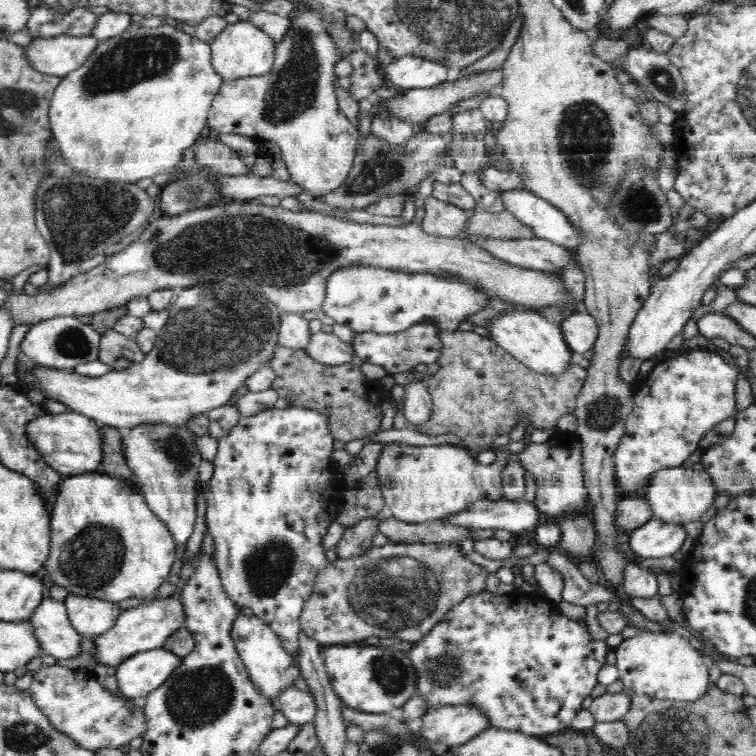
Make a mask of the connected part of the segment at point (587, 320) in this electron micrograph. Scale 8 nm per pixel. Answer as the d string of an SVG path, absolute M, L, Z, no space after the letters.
M587 310L568 315L560 325L566 344L576 357L580 357L586 350L593 350L599 328L595 318Z

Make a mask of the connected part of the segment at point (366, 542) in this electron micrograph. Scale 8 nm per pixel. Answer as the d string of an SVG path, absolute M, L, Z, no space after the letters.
M376 517L367 518L357 522L354 526L346 527L336 544L338 558L347 559L362 554L372 546L372 538L379 532L379 522Z

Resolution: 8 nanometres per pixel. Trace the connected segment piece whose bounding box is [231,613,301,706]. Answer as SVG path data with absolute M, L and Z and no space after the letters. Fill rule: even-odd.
M239 613L234 619L231 636L243 666L246 667L250 682L254 683L255 690L263 696L263 699L267 700L267 703L275 706L278 702L278 695L285 688L294 687L294 678L301 674L298 654L286 652L278 634L274 633L274 630L270 629L266 622L255 615L242 616Z

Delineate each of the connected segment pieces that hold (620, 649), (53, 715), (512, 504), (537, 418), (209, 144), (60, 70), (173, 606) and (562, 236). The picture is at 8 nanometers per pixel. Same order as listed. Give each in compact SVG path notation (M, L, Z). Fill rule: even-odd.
M642 632L615 648L615 666L619 680L628 692L652 695L658 700L693 702L699 700L712 684L708 681L709 663L702 653L676 633Z
M42 665L33 673L32 684L27 688L36 707L48 718L52 726L86 749L104 747L119 748L130 743L133 738L142 736L146 730L144 706L147 697L126 699L125 696L113 697L104 690L95 677L88 678L66 667ZM132 702L132 705L125 703Z
M476 500L454 516L444 516L438 521L470 529L491 528L509 530L515 535L538 526L540 511L533 502L524 500Z
M474 331L439 332L438 338L442 343L442 352L435 362L440 369L426 382L432 397L430 420L412 426L415 430L430 436L454 434L467 446L465 448L478 454L480 450L484 450L484 446L493 446L496 436L509 435L520 418L529 418L529 424L538 430L556 430L556 424L564 414L574 414L577 396L587 376L587 370L575 364L575 361L570 363L570 368L560 376L544 376L533 372L525 364L515 362L511 354L500 348L492 339Z
M200 137L191 148L199 168L228 176L247 175L251 172L236 150L212 137Z
M90 34L79 37L36 37L25 47L25 52L28 53L29 63L38 72L63 77L76 70L98 43L99 40Z
M181 598L154 599L148 604L141 604L136 608L121 612L114 627L107 632L93 637L94 656L97 664L102 666L118 666L123 660L137 652L160 649L173 634L185 628L185 606Z
M526 189L499 192L508 212L534 231L534 237L574 250L582 241L582 233L570 224L570 218L561 209Z

